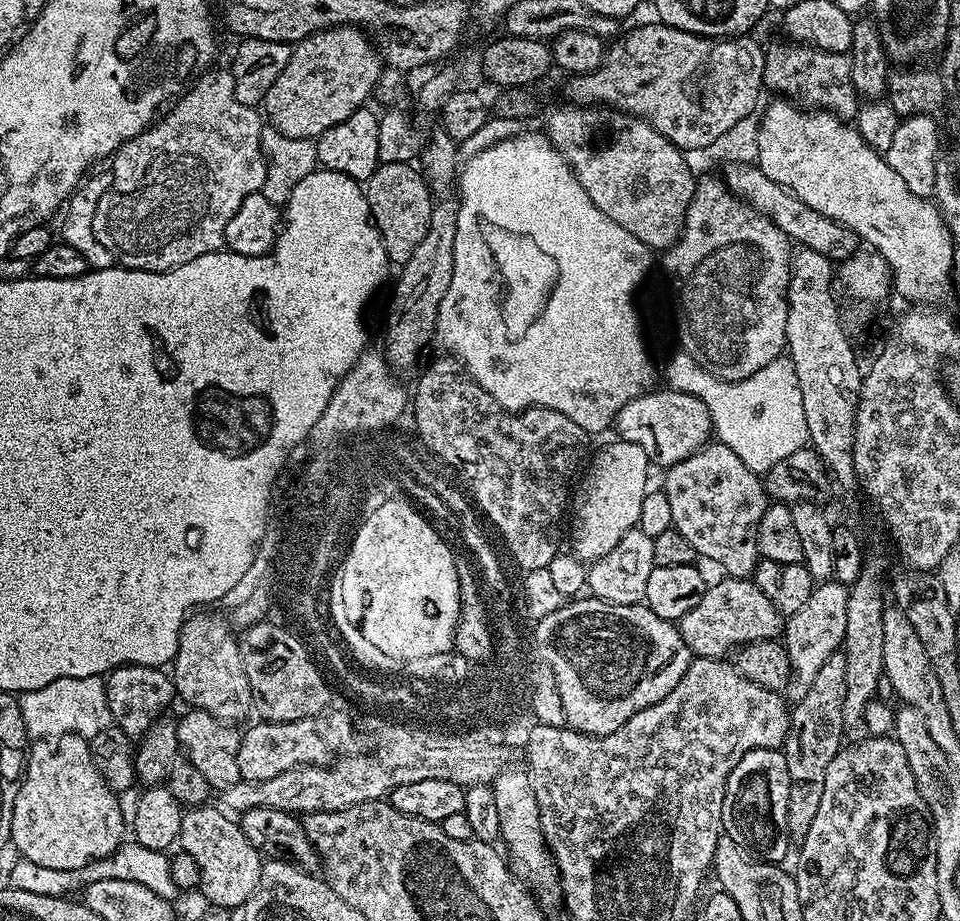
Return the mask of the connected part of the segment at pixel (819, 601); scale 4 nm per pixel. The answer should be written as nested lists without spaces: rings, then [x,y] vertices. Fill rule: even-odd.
[[[820,582],[813,587],[810,599],[802,605],[802,610],[787,617],[782,633],[782,643],[792,667],[790,688],[796,691],[797,697],[806,694],[810,682],[814,682],[814,674],[822,670],[826,658],[830,658],[830,654],[841,651],[846,634],[847,601],[848,588],[845,585]]]

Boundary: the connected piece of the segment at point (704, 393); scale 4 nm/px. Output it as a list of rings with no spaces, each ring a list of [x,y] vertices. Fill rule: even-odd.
[[[677,354],[672,361],[664,368],[664,376],[668,379],[667,387],[674,392],[685,392],[687,396],[692,396],[704,405],[705,410],[710,414],[712,419],[712,430],[715,439],[721,444],[725,444],[730,450],[734,450],[734,454],[738,454],[738,458],[742,458],[744,465],[752,472],[763,474],[770,470],[770,466],[774,466],[774,462],[782,462],[782,458],[786,458],[789,454],[794,454],[794,450],[805,447],[809,443],[808,427],[806,426],[806,414],[802,414],[802,390],[798,390],[798,374],[794,374],[794,362],[787,354],[775,356],[774,359],[766,366],[762,366],[762,370],[758,370],[754,374],[750,374],[748,378],[741,380],[720,380],[714,374],[706,372],[701,364],[696,364],[694,358],[686,355]]]

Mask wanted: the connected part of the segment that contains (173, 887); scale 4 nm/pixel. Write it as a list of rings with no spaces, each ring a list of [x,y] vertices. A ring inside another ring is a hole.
[[[126,840],[115,849],[112,855],[105,859],[98,859],[87,863],[78,870],[53,870],[46,866],[30,862],[23,858],[17,859],[17,863],[10,870],[9,887],[29,891],[34,894],[46,894],[47,896],[63,896],[72,894],[72,891],[89,885],[90,882],[102,881],[105,878],[121,879],[122,881],[138,882],[148,890],[152,890],[159,897],[173,901],[179,895],[179,888],[170,875],[170,858],[165,851],[146,848],[135,840]]]

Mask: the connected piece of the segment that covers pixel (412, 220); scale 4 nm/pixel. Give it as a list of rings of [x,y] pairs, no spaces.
[[[390,162],[378,165],[374,174],[366,182],[368,205],[372,211],[372,223],[382,238],[389,261],[402,266],[414,254],[418,242],[426,238],[430,226],[430,214],[434,203],[434,193],[428,187],[424,173],[415,163]]]

